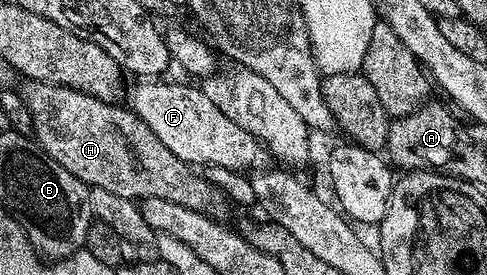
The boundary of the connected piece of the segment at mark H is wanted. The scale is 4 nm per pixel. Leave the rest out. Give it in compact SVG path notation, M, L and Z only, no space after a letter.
M30 79L22 83L21 96L33 119L34 140L69 175L77 175L91 189L109 191L136 203L145 199L169 199L169 203L181 203L181 207L189 207L189 211L197 211L215 221L226 220L230 215L233 205L226 194L186 161L177 159L130 108L98 101L64 85Z

